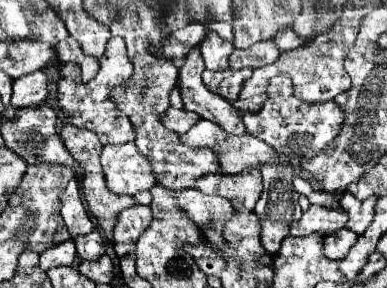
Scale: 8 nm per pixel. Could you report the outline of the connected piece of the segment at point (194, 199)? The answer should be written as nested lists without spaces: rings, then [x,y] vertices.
[[[185,189],[173,193],[177,207],[195,223],[195,225],[209,225],[209,221],[215,221],[213,229],[205,229],[205,235],[213,245],[225,245],[221,239],[221,223],[233,215],[233,209],[225,197],[219,195],[205,195],[197,189]]]

